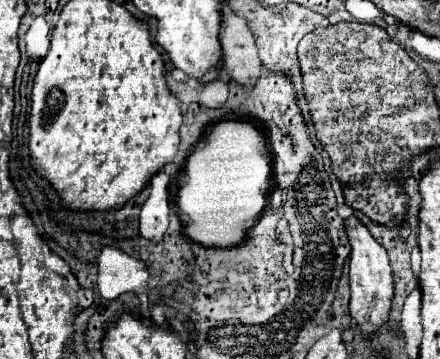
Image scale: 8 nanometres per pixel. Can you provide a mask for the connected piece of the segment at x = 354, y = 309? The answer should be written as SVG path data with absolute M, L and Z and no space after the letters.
M352 214L344 220L346 234L350 238L350 316L360 324L364 334L372 334L380 324L388 322L388 310L394 296L392 286L392 270L388 264L388 254L382 244L376 242L376 238L370 234L370 230Z

